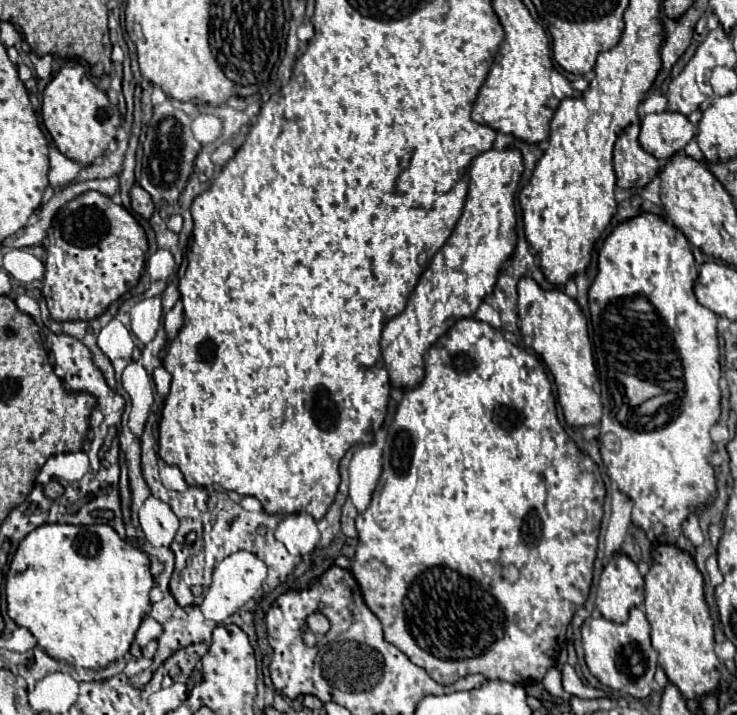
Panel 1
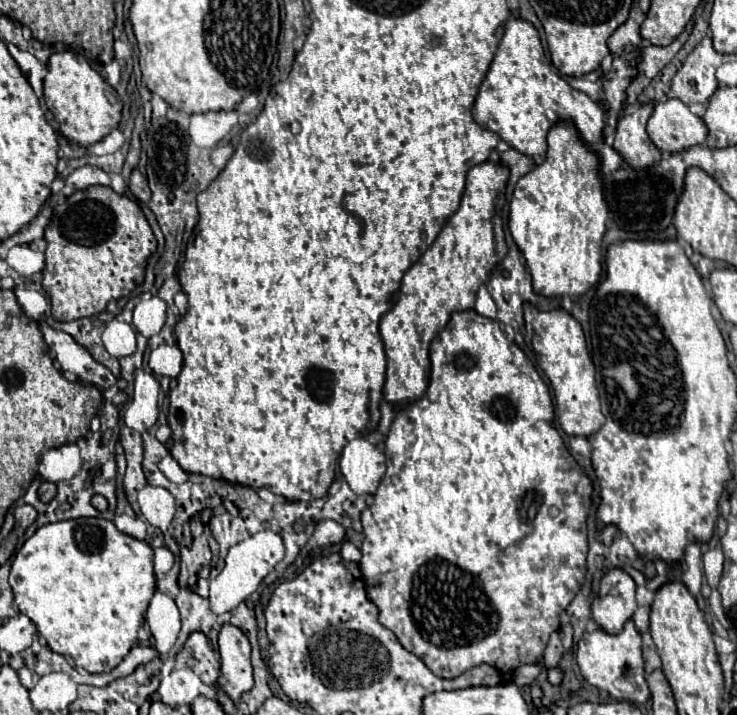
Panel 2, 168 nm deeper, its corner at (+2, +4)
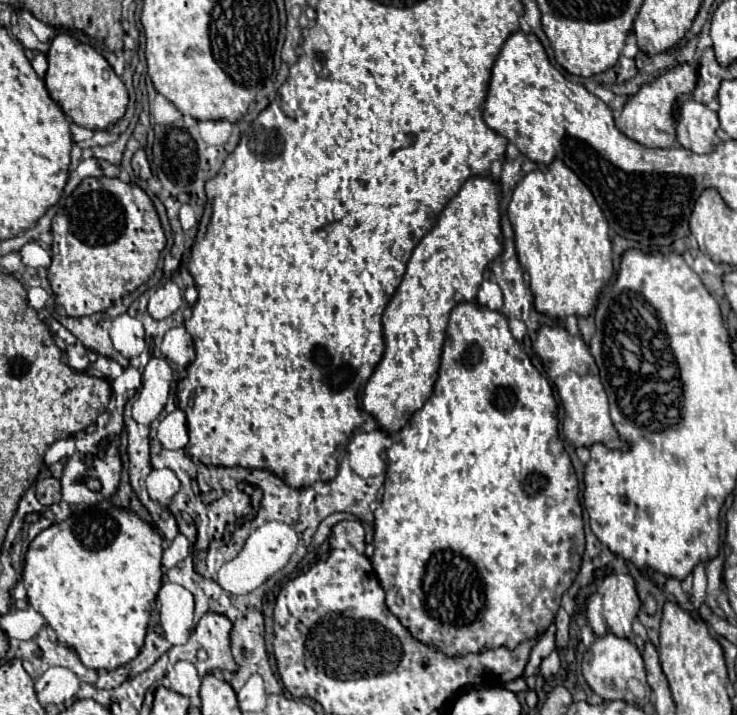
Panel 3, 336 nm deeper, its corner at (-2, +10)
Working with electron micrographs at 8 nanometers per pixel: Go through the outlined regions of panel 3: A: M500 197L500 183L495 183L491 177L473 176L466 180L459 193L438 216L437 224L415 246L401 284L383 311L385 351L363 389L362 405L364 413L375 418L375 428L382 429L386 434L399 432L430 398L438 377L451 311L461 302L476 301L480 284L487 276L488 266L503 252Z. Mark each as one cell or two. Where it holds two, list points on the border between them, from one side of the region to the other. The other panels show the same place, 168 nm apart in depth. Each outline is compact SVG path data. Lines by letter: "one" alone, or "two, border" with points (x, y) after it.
A: one

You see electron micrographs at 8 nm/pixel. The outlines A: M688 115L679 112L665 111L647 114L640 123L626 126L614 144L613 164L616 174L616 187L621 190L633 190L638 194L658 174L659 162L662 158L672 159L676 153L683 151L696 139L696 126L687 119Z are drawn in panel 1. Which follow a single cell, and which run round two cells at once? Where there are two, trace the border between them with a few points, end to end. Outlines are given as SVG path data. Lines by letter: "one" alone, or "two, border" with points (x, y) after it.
A: two, border (640, 123), (637, 136), (638, 143), (658, 159)

